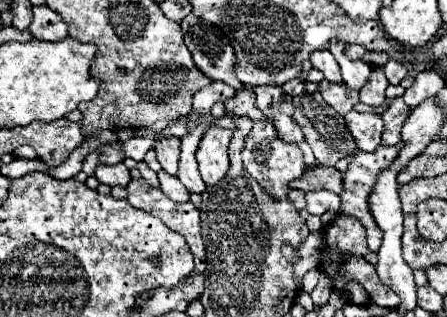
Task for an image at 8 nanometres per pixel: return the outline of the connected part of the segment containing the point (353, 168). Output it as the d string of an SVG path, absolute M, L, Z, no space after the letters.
M379 145L373 153L363 153L363 151L359 151L359 153L351 159L349 169L343 173L343 191L341 191L341 195L339 195L339 197L341 197L339 213L349 213L351 217L357 217L357 221L361 221L361 225L363 225L365 231L367 231L367 247L369 247L369 251L373 251L373 253L377 253L383 235L381 235L381 229L375 225L373 217L369 215L367 197L369 197L369 193L371 193L371 189L373 189L373 185L375 185L375 179L377 179L379 171L385 169L385 167L389 167L389 163L397 157L399 151L401 151L401 145L393 145L393 147L383 147L383 145Z

